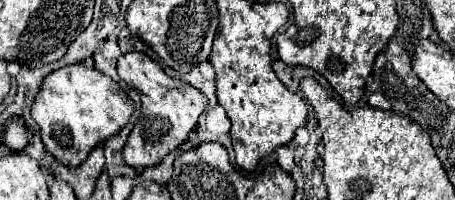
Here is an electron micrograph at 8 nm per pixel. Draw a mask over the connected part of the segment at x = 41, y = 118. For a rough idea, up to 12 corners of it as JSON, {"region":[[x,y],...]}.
{"region":[[63,66],[31,106],[47,154],[79,168],[133,100],[95,68]]}

